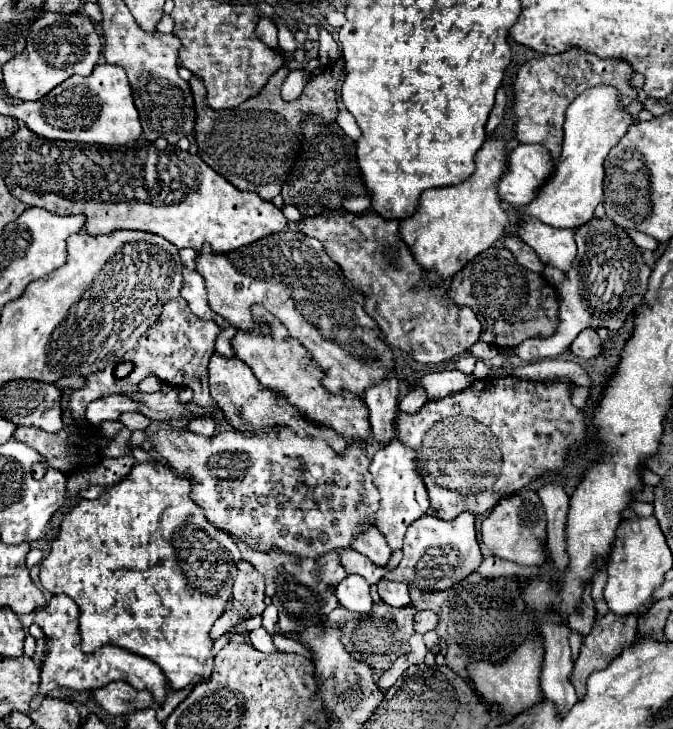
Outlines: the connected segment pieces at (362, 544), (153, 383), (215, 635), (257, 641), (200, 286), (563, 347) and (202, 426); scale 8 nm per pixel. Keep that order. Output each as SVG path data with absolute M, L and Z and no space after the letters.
M364 526L364 528L356 534L356 538L352 540L350 546L352 546L356 552L368 556L368 558L370 558L374 564L378 564L378 566L386 566L386 562L388 562L390 556L392 556L392 550L388 548L384 536L378 532L376 526Z
M148 376L148 378L144 378L144 380L138 384L138 390L140 390L140 392L158 392L160 386L162 386L162 382L160 382L158 376Z
M225 613L214 623L214 626L212 627L210 632L212 641L215 642L221 635L231 629L230 626L232 626L232 620L230 620L228 613Z
M260 626L260 628L256 628L256 630L250 632L250 642L252 642L258 650L264 650L264 652L276 650L274 644L272 644L272 638L270 638L270 634L266 632L264 626Z
M184 270L182 276L184 276L184 286L180 290L180 296L188 302L190 310L202 320L214 320L216 314L208 304L204 278L198 272L188 272L188 270Z
M592 218L588 224L576 230L576 244L576 264L572 266L572 272L566 272L566 282L560 286L560 328L550 338L524 340L524 344L516 348L516 354L520 358L554 358L566 352L578 332L588 326L618 330L632 314L634 306L644 298L648 276L652 270L650 266L646 266L640 250L620 226L616 226L612 220Z
M200 416L200 418L194 418L194 420L188 422L188 430L194 432L194 434L210 438L216 432L216 424L214 424L214 420L210 416Z

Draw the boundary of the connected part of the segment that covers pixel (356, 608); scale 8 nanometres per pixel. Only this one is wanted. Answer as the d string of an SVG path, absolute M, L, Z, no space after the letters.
M350 574L338 584L336 596L338 596L338 602L346 610L352 610L352 612L358 612L358 614L368 614L370 608L372 608L370 584L358 574Z

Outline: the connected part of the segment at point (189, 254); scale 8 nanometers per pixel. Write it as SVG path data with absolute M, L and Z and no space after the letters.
M182 248L180 250L180 258L182 258L182 264L184 268L190 268L190 270L196 270L196 250L194 248Z

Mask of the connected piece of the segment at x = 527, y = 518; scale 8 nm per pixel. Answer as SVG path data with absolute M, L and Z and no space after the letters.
M522 490L516 494L504 496L494 506L494 510L484 518L480 532L482 532L482 542L486 544L486 548L494 556L512 560L512 562L522 564L522 566L544 564L542 544L546 540L546 516L544 516L544 508L542 508L536 492Z

